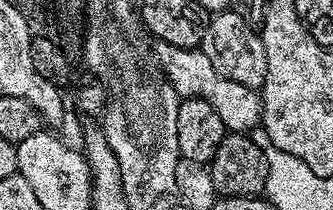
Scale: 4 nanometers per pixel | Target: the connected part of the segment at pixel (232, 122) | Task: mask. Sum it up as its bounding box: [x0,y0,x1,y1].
[155,44,261,134]

